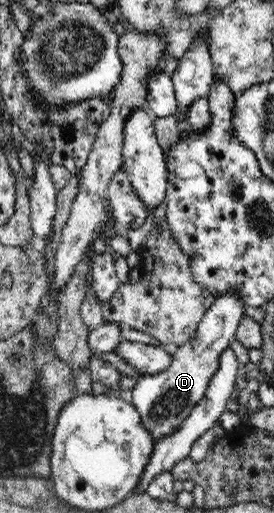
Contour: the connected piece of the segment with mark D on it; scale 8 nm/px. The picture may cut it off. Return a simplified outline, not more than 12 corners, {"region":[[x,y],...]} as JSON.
{"region":[[217,297],[171,364],[141,374],[133,406],[156,441],[205,397],[220,354],[250,314]]}

